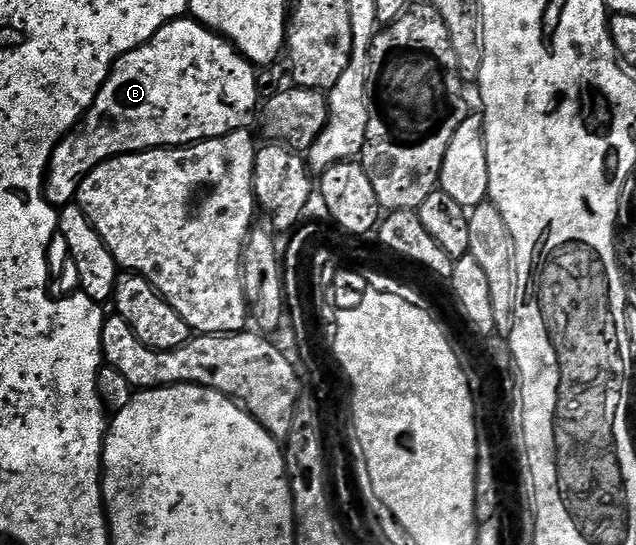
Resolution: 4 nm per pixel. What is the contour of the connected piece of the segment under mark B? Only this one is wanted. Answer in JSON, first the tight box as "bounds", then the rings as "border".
{"bounds":[44,17,261,209],"border":[[[181,17],[162,25],[150,41],[135,47],[118,59],[102,85],[94,105],[79,124],[72,128],[54,149],[44,195],[59,209],[75,200],[80,183],[95,167],[115,155],[131,155],[134,151],[155,151],[157,147],[188,147],[203,139],[222,137],[231,131],[247,128],[252,110],[261,102],[257,68],[245,59],[227,39],[204,27],[191,17]]]}

